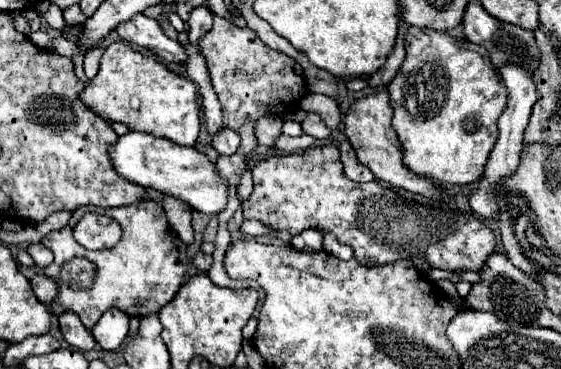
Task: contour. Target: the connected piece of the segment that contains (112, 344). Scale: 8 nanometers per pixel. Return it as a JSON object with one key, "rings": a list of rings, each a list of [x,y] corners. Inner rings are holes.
{"rings":[[[108,310],[100,316],[92,334],[102,350],[118,350],[128,336],[128,314],[120,310]]]}

